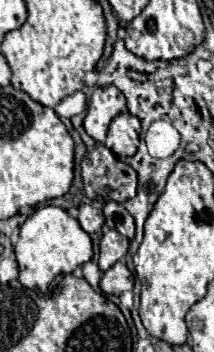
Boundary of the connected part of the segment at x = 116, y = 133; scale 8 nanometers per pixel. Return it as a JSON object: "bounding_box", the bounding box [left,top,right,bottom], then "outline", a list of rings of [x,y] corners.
{"bounding_box":[105,112,141,158],"outline":[[[121,112],[109,126],[105,146],[113,154],[117,154],[121,158],[129,158],[137,152],[139,132],[141,132],[141,122],[135,116],[131,116],[127,112]]]}

